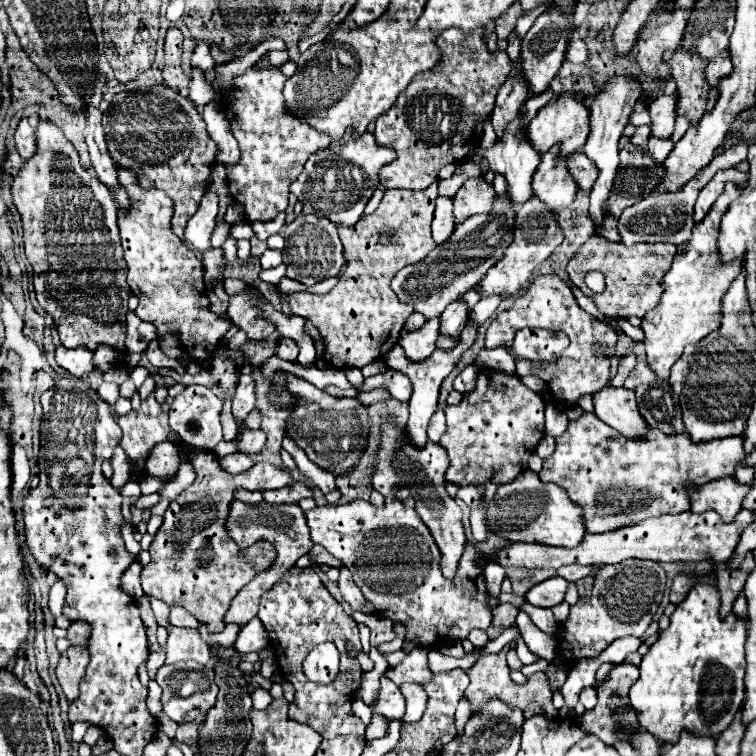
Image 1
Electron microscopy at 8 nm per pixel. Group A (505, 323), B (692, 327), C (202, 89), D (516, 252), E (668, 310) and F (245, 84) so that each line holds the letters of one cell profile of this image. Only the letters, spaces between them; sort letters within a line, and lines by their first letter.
A
B E
C
D
F

